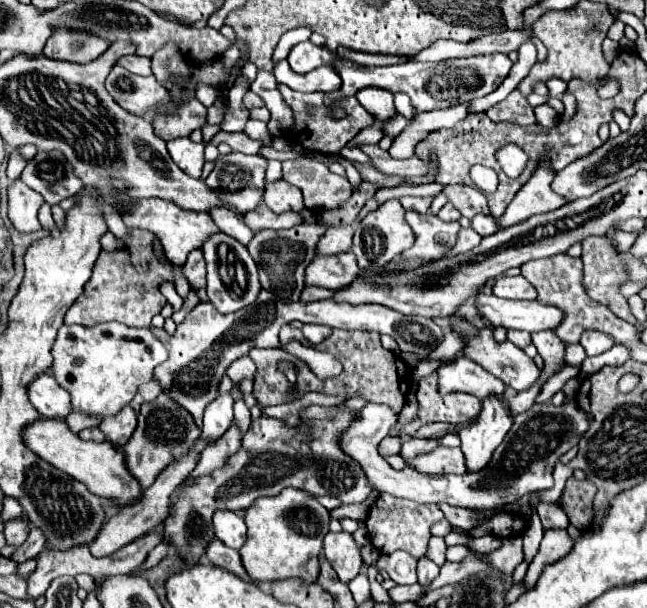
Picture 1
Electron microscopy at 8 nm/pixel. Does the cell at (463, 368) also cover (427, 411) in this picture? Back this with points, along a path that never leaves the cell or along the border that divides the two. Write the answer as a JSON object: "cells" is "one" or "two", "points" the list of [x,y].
{"cells":"two","points":[[437,372],[438,387],[441,394],[447,395],[448,393],[462,392],[475,395],[482,400]]}

